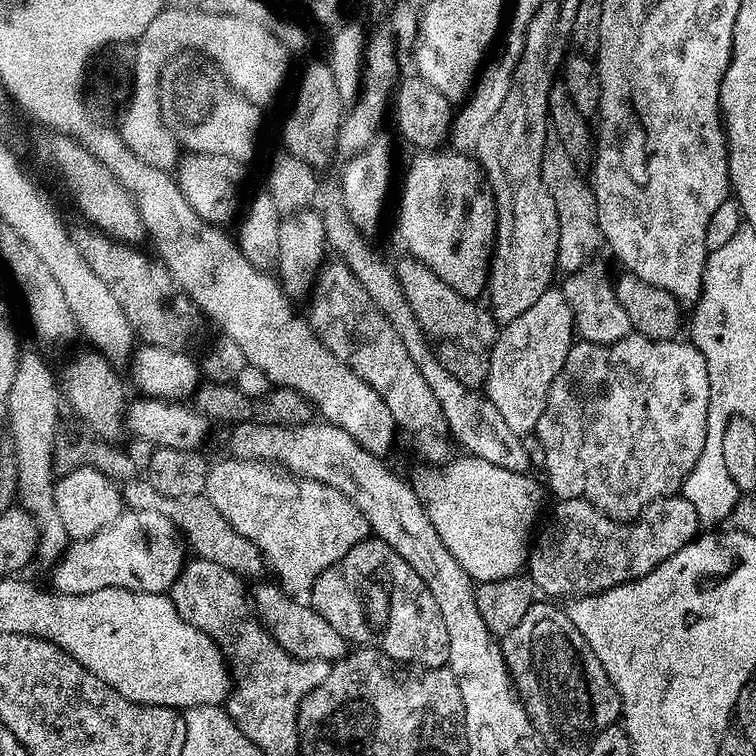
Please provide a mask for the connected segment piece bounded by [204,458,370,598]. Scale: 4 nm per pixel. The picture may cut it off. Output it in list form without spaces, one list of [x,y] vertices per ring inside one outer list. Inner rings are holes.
[[[227,459],[221,464],[213,463],[209,467],[204,496],[212,503],[214,510],[222,514],[222,518],[237,535],[249,540],[260,551],[264,556],[265,565],[280,579],[279,587],[288,596],[307,597],[319,576],[335,568],[352,548],[369,539],[370,529],[364,515],[333,488],[317,480],[301,480],[281,474],[273,465],[258,460]]]

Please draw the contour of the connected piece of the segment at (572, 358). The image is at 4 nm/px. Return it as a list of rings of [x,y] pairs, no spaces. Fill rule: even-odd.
[[[639,334],[627,336],[617,344],[573,343],[562,370],[556,375],[552,389],[548,395],[548,405],[538,422],[534,433],[535,439],[546,450],[546,466],[543,471],[548,475],[548,484],[556,495],[557,501],[585,500],[595,506],[597,512],[609,516],[611,520],[631,522],[652,505],[655,500],[664,496],[675,496],[683,489],[686,478],[702,458],[702,450],[706,446],[706,434],[709,430],[708,411],[710,410],[710,378],[706,374],[706,358],[697,350],[695,344],[680,344],[675,340],[651,340]]]

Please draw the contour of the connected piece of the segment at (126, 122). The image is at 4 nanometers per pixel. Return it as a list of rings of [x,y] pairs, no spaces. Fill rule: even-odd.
[[[163,8],[146,26],[136,44],[136,65],[132,75],[132,95],[123,105],[124,117],[118,123],[122,142],[142,160],[155,168],[172,170],[177,167],[182,149],[176,143],[170,130],[162,122],[160,113],[160,75],[169,60],[181,54],[196,53],[216,65],[216,71],[239,96],[245,96],[250,103],[265,106],[280,92],[288,76],[290,53],[258,22],[234,14],[206,14],[202,10],[185,8]]]

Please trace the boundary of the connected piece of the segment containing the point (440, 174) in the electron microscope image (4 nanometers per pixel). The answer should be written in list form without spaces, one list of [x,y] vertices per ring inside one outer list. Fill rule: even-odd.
[[[428,150],[423,154],[416,154],[416,157],[408,164],[408,169],[404,172],[404,181],[400,184],[400,205],[396,208],[396,232],[400,235],[400,240],[405,244],[407,255],[415,260],[420,260],[429,270],[434,273],[439,280],[446,282],[456,292],[461,295],[476,298],[485,291],[488,277],[490,275],[490,257],[494,252],[494,241],[496,238],[496,216],[492,207],[489,193],[482,183],[482,174],[475,163],[456,164],[456,156],[452,152],[440,152],[441,150]]]

